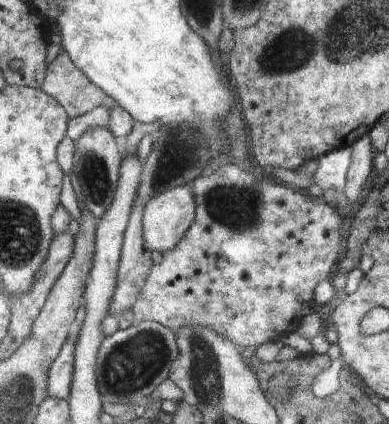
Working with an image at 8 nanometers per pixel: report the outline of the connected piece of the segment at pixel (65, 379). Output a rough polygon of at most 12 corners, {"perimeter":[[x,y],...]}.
{"perimeter":[[67,337],[48,372],[48,396],[67,399],[76,342]]}

